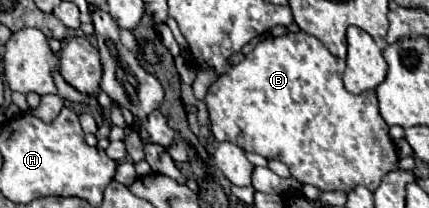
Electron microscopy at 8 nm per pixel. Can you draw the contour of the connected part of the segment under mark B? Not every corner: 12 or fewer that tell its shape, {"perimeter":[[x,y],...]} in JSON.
{"perimeter":[[305,32],[209,86],[211,132],[301,184],[375,192],[375,92]]}

